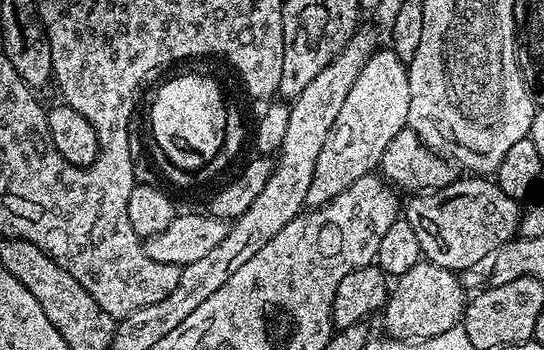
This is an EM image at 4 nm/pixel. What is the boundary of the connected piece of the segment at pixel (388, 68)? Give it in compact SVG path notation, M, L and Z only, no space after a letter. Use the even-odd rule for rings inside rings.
M379 48L372 53L358 73L340 115L324 139L320 157L316 159L316 171L312 171L312 185L308 187L306 205L317 207L327 205L340 195L356 179L366 173L373 173L381 166L388 143L396 139L401 129L407 128L410 120L410 74L407 62L394 54L393 48Z

